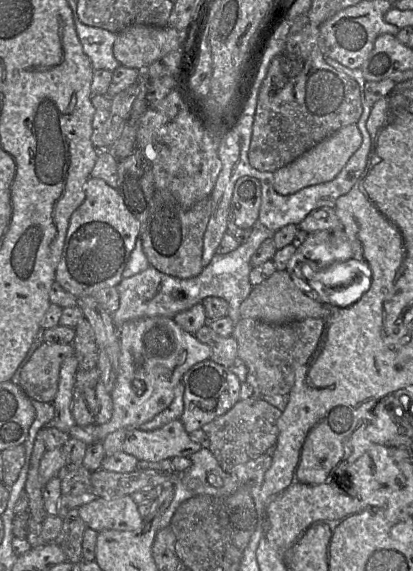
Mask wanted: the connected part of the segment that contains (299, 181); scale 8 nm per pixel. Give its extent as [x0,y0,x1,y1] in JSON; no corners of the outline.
[274,124,362,195]

